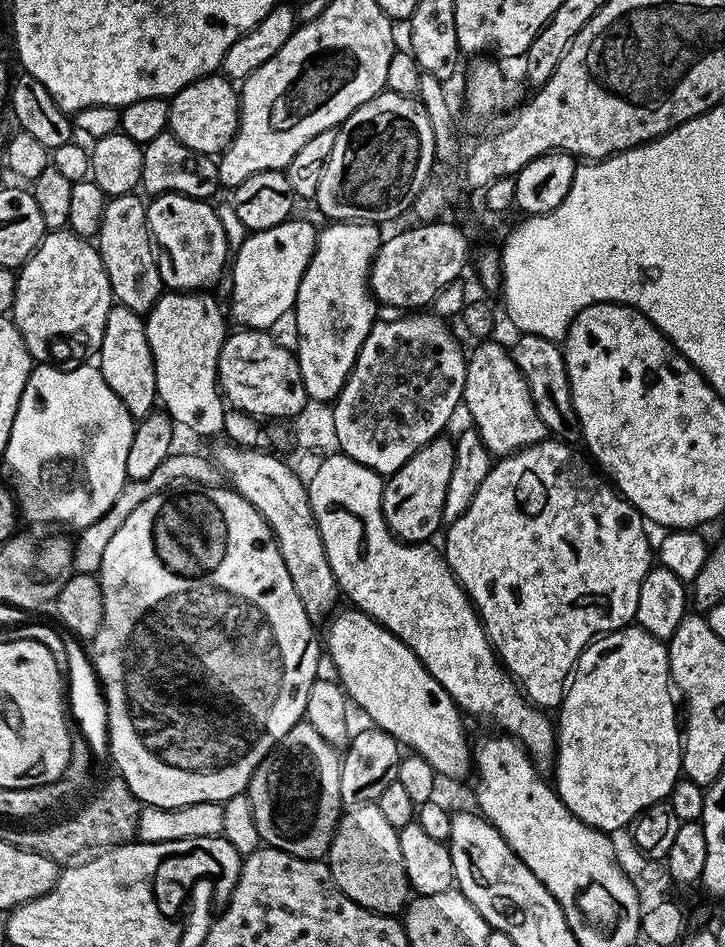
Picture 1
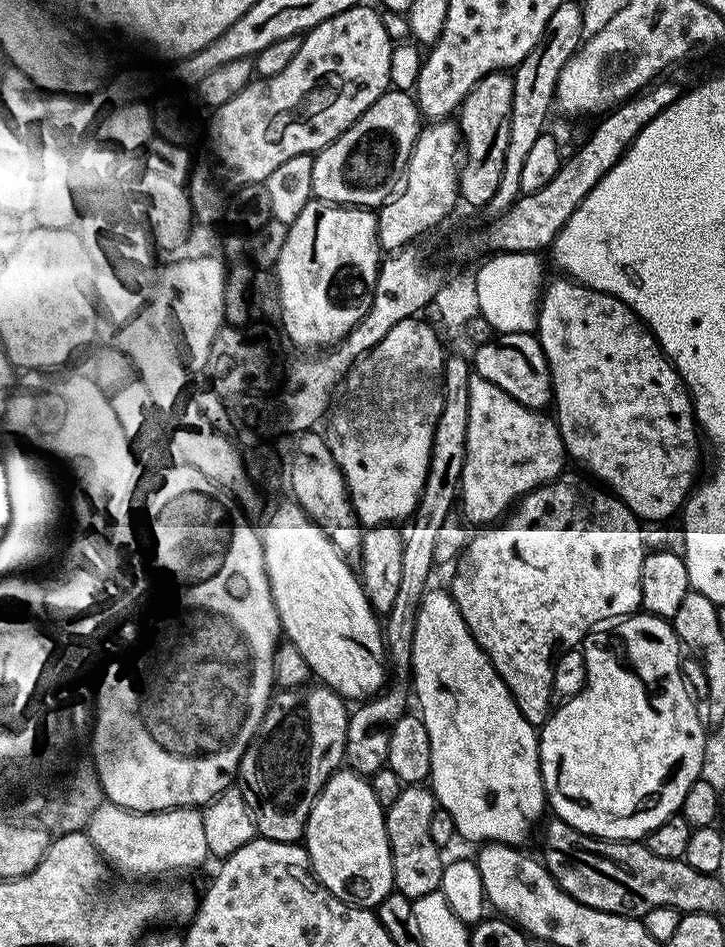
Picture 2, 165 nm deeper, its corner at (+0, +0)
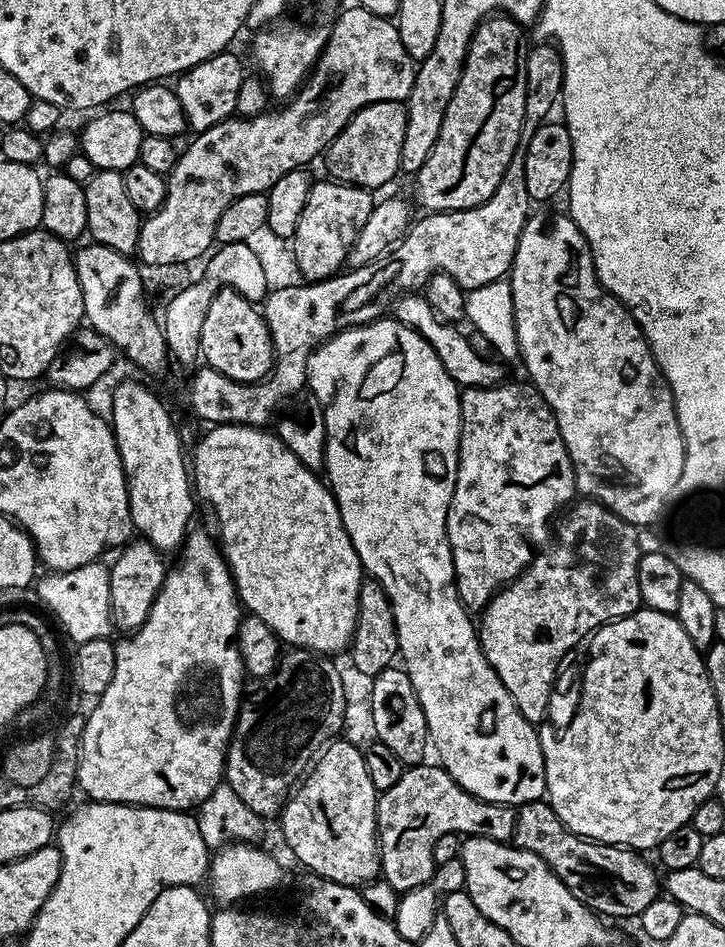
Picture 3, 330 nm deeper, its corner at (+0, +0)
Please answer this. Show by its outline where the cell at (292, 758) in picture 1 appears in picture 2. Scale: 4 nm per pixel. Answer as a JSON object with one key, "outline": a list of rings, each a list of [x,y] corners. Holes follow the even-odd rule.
{"outline":[[[312,687],[284,690],[273,699],[266,724],[276,729],[265,740],[257,739],[249,746],[240,763],[238,787],[252,812],[257,833],[265,840],[297,843],[320,791],[346,760],[349,705],[333,688]]]}

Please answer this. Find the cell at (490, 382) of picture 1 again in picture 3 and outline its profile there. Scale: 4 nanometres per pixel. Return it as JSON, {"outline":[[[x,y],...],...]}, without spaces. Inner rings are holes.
{"outline":[[[501,382],[492,388],[465,388],[460,394],[460,461],[456,467],[456,485],[448,507],[446,530],[456,571],[456,592],[465,608],[469,610],[475,610],[475,608],[483,610],[505,584],[517,580],[528,569],[528,563],[536,557],[536,553],[553,539],[554,524],[551,524],[551,520],[555,518],[556,512],[563,513],[573,503],[574,497],[577,495],[576,475],[572,469],[570,454],[562,442],[562,434],[558,430],[556,415],[552,413],[550,406],[542,398],[542,394],[531,382],[508,383]]]}

